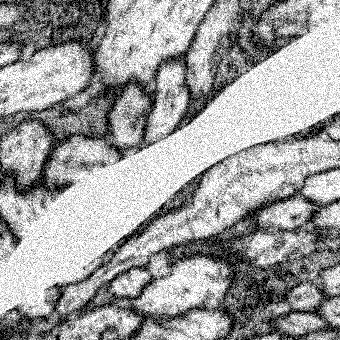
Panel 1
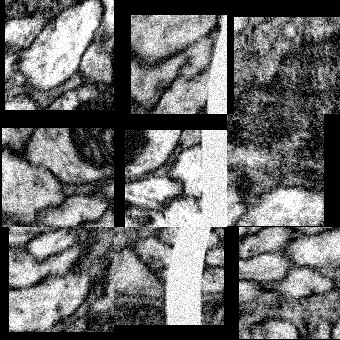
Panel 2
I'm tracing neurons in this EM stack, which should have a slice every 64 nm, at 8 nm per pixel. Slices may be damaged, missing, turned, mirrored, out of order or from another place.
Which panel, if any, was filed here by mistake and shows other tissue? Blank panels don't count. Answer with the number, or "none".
none

